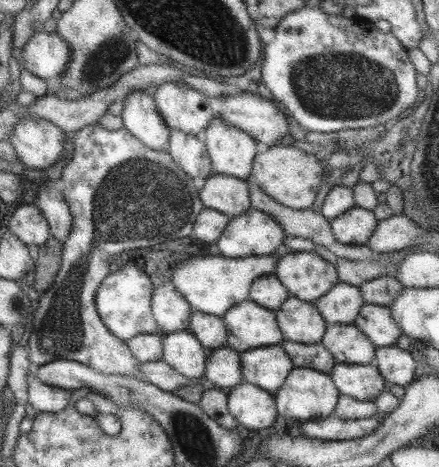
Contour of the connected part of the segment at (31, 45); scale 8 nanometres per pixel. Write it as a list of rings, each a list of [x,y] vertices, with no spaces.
[[[36,32],[18,50],[20,69],[44,81],[56,78],[69,62],[69,51],[67,43],[56,32]]]

